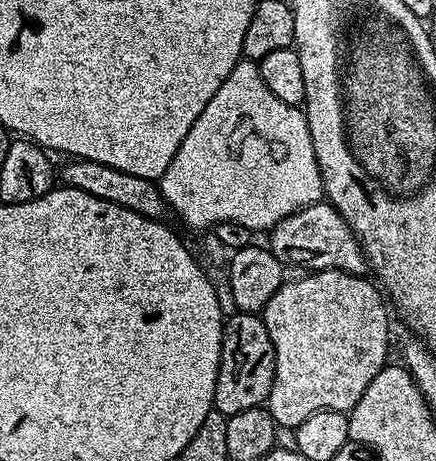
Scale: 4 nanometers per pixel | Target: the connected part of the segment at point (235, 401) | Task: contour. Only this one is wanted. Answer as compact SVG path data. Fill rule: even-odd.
M233 314L227 316L224 324L218 385L214 393L215 410L227 416L267 404L276 372L274 345L263 318L259 314Z

